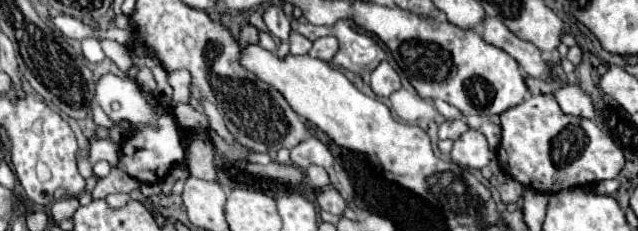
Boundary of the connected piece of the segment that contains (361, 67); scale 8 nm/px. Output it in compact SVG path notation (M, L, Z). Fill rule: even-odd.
M292 20L292 30L300 32L308 40L316 40L320 36L334 36L340 44L340 50L334 56L332 64L352 70L356 74L372 72L386 58L386 52L370 36L356 32L346 20L338 20L332 26L312 26Z

